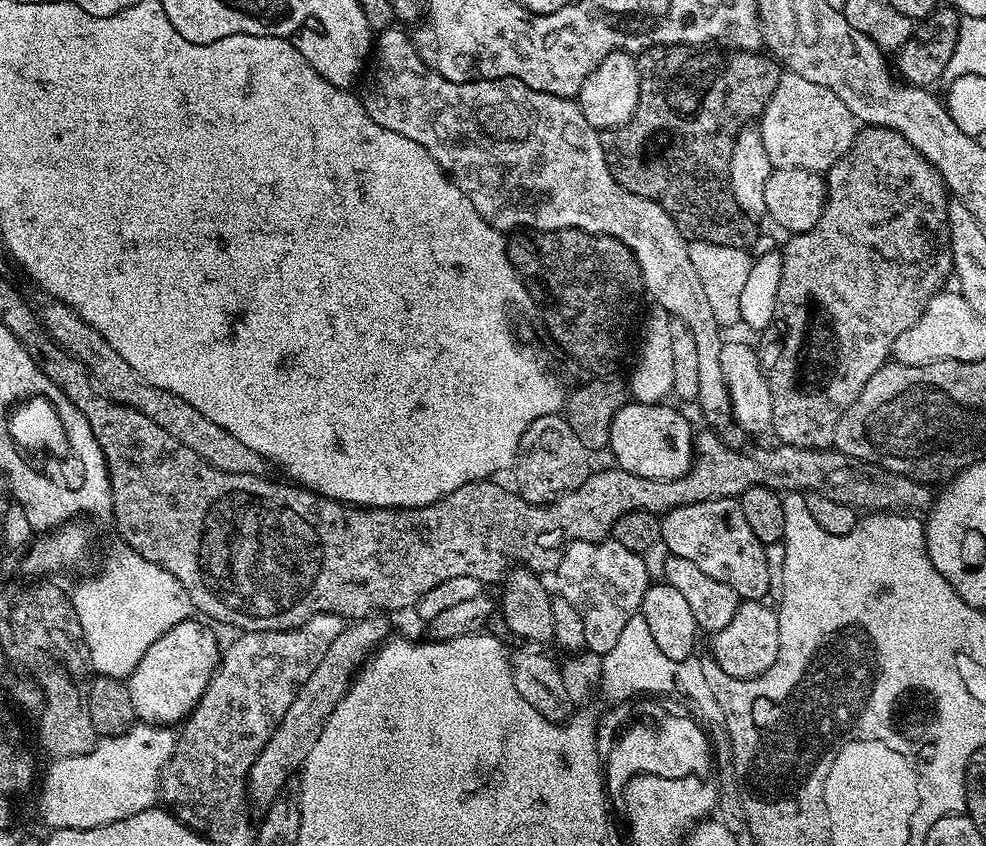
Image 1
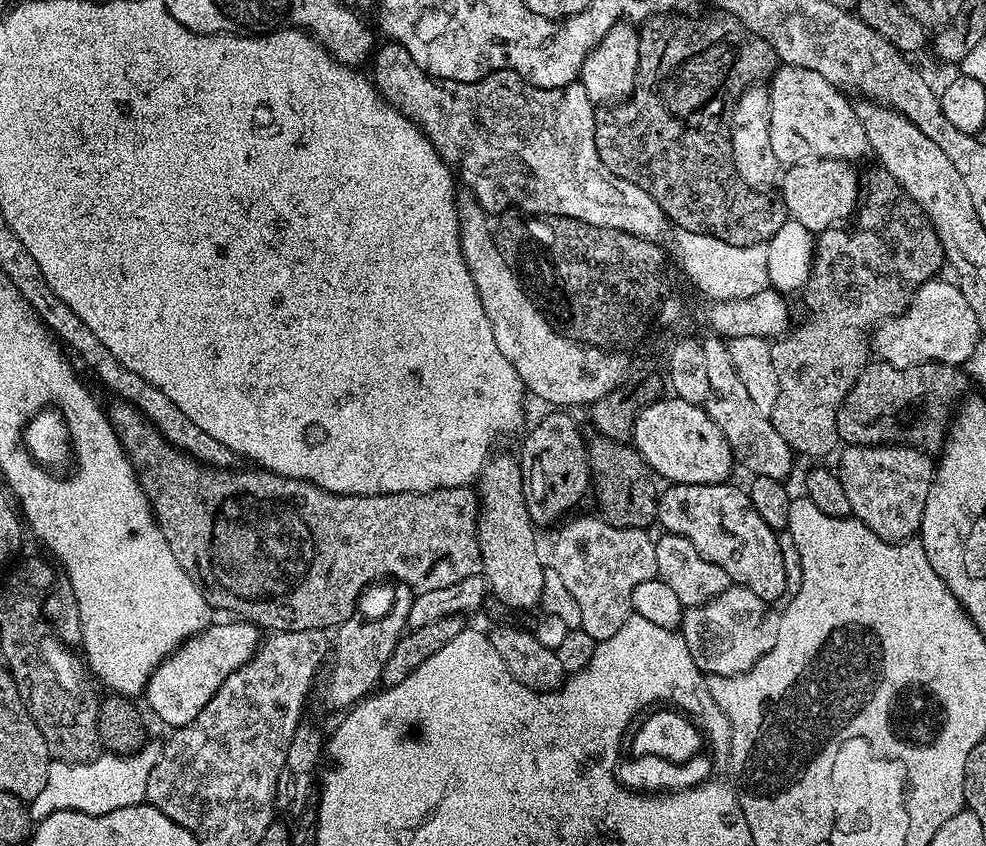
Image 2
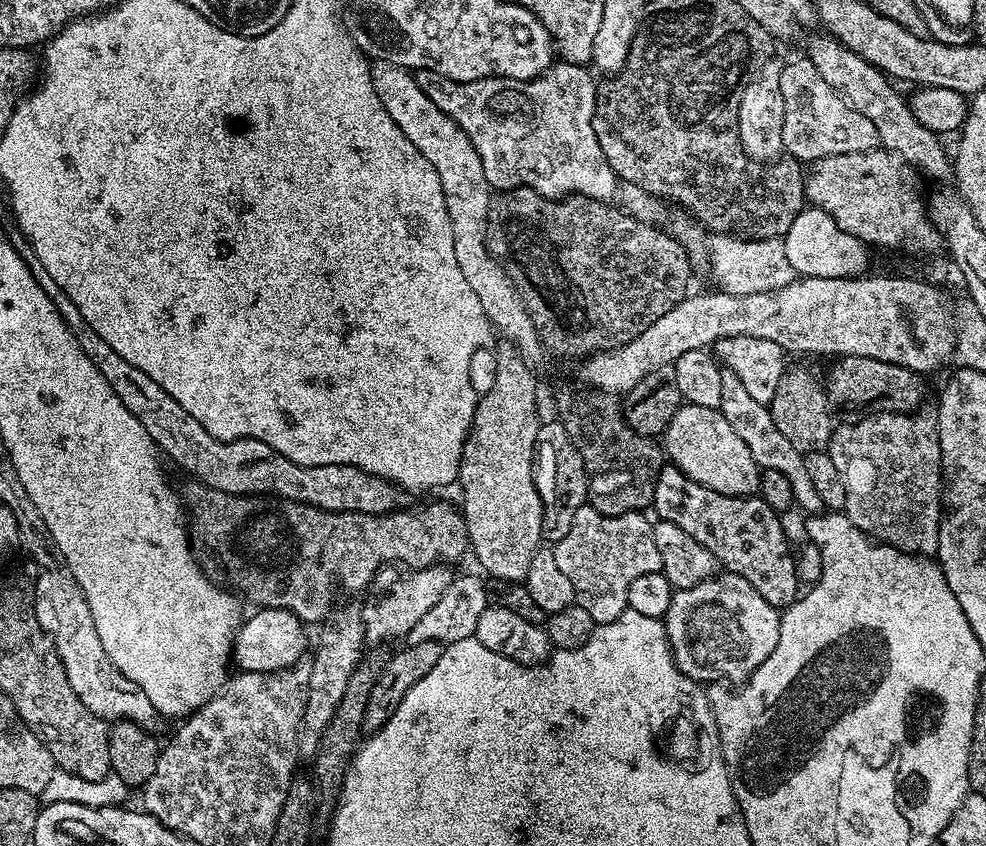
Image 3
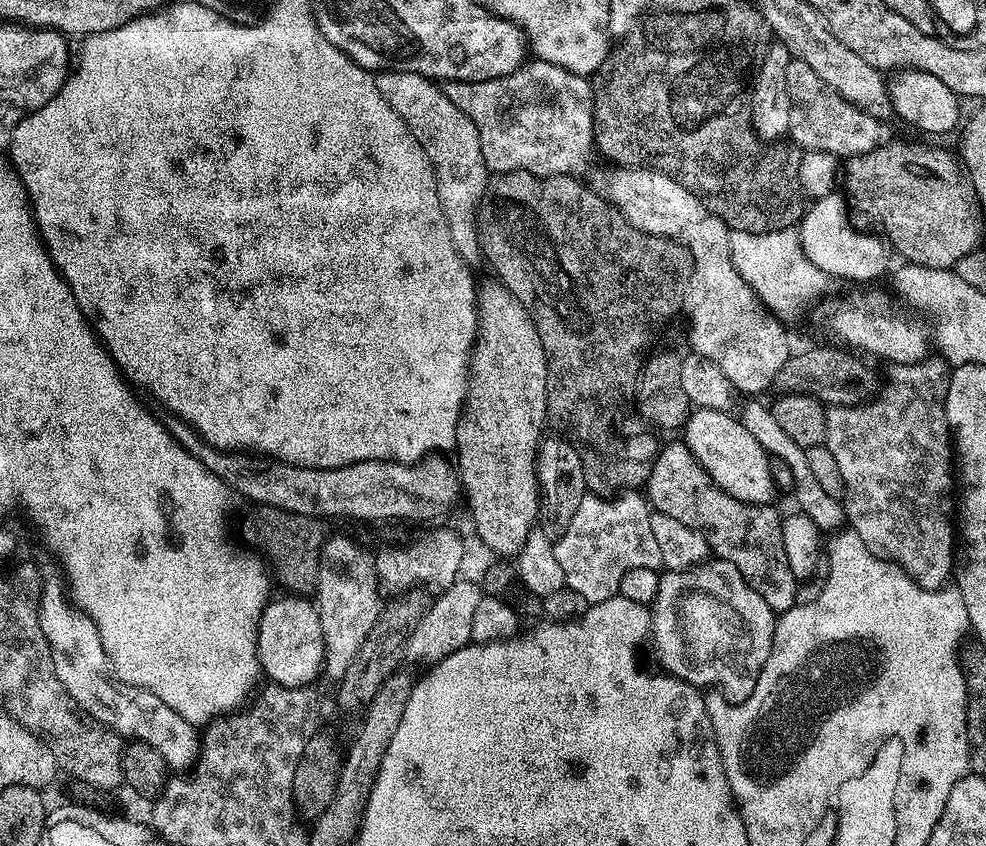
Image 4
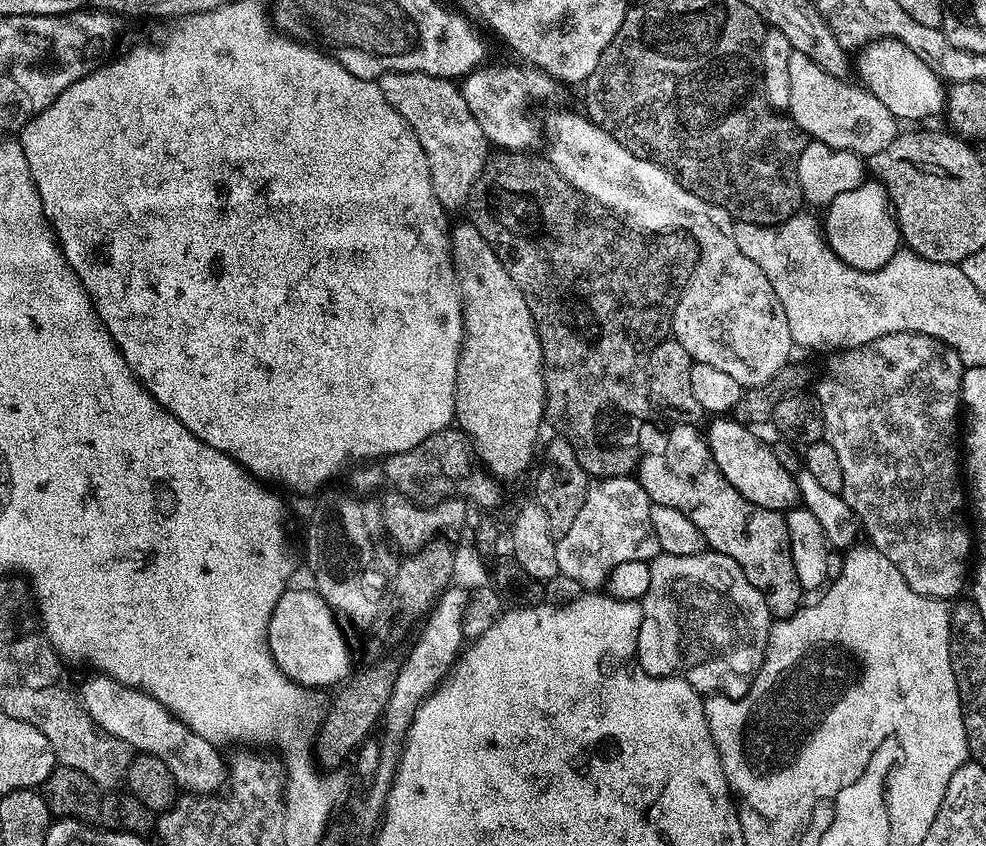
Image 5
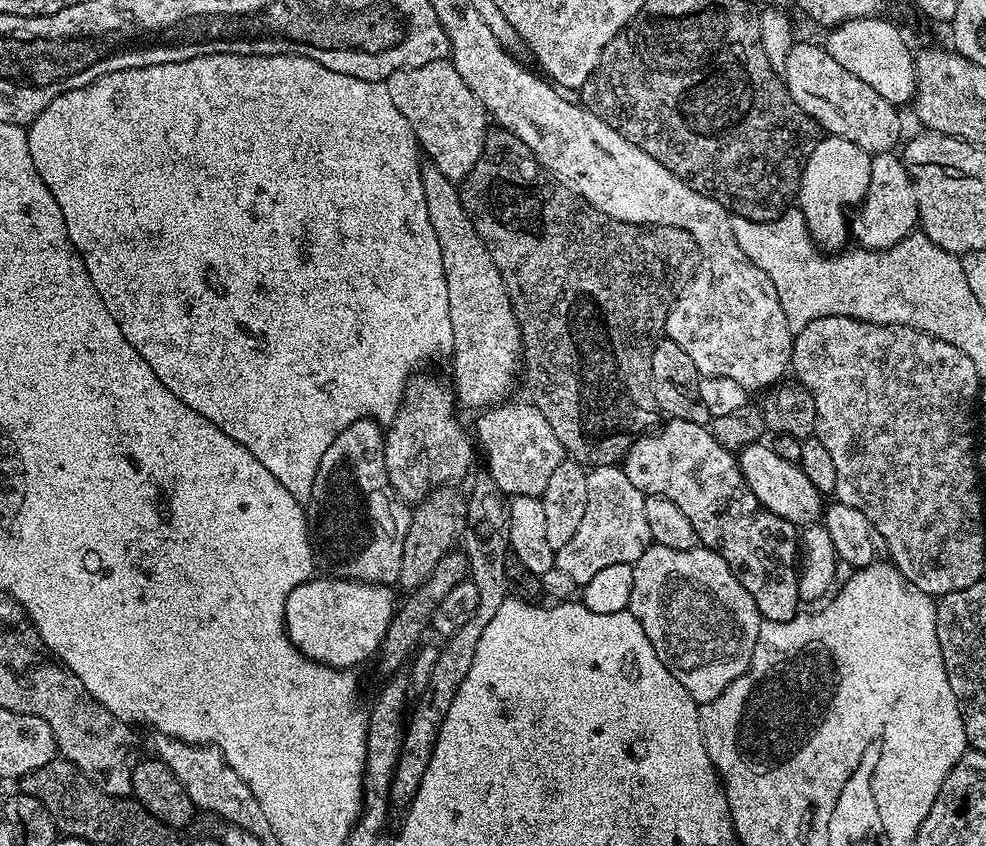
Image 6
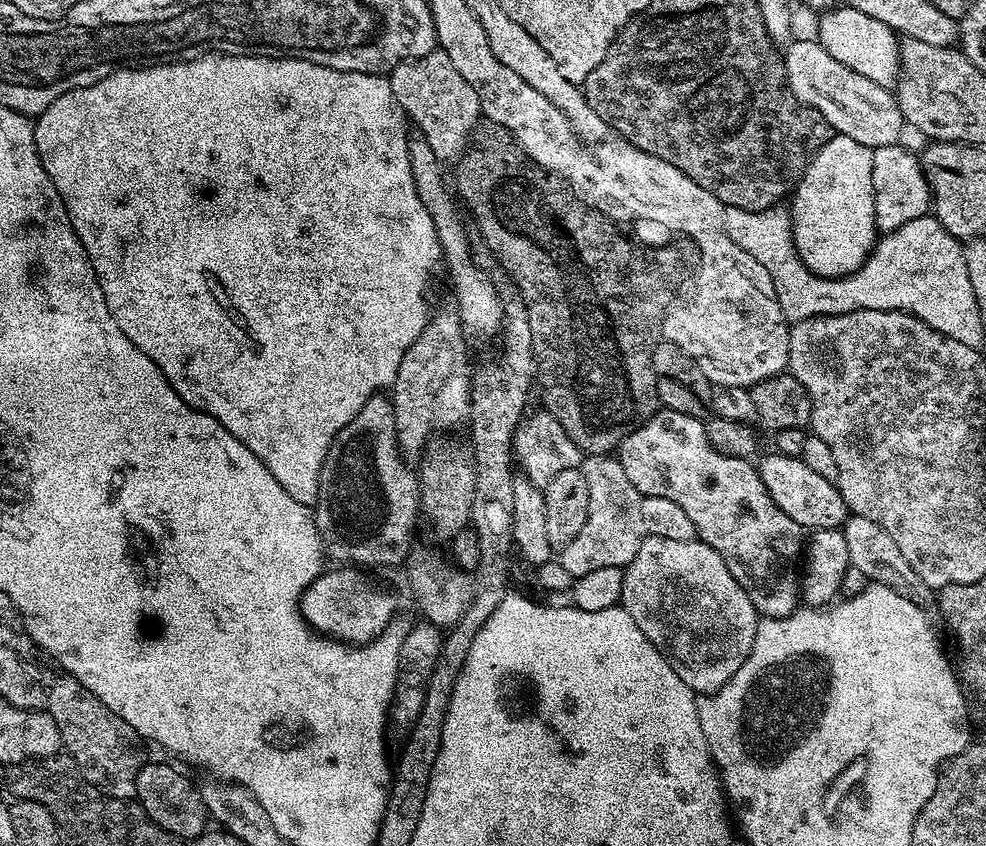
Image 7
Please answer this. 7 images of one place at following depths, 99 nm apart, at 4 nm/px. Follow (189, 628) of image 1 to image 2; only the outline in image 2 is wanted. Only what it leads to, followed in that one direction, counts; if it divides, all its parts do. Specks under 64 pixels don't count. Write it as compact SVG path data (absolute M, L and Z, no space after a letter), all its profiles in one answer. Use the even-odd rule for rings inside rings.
M232 622L236 624L209 623L203 632L185 640L175 652L154 670L148 680L146 701L152 707L152 712L164 724L169 724L169 729L175 730L194 722L202 706L214 698L218 686L234 674L256 653L262 643L261 629L255 624L247 622Z

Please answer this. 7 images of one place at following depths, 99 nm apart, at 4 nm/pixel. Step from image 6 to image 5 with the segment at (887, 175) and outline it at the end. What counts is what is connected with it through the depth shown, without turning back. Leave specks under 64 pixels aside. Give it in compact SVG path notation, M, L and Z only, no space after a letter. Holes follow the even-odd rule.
M875 178L865 179L854 190L846 190L830 206L830 210L822 216L822 231L828 244L838 254L842 262L854 266L854 270L873 272L890 258L894 258L896 252L901 251L902 237L900 226L896 222L896 213L891 197L887 189Z

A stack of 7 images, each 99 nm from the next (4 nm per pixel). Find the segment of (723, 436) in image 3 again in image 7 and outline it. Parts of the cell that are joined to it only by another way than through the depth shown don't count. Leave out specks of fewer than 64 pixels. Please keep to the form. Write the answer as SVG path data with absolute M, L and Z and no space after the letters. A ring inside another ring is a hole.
M771 455L759 461L758 471L777 506L805 530L843 529L850 513L839 487L833 481L814 474L814 470L810 470L810 466L806 466L799 456Z

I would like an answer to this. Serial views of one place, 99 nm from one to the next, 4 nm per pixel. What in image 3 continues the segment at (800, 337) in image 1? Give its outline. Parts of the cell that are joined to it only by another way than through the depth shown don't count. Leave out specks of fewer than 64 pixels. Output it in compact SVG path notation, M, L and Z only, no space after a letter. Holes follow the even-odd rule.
M804 364L797 368L785 367L778 382L778 390L774 390L770 407L774 426L782 430L782 435L790 441L790 446L802 453L823 452L827 449L834 427L831 412L833 409L830 407L825 381L816 377L814 369L807 368Z

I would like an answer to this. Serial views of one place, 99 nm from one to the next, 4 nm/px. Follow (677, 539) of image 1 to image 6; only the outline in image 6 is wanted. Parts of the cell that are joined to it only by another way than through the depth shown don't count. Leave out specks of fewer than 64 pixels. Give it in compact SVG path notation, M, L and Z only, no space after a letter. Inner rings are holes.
M669 419L667 423L661 432L653 431L651 434L638 436L632 443L622 461L626 478L630 478L630 482L634 482L634 486L638 486L638 490L645 496L670 498L670 502L674 502L674 506L678 506L678 510L682 510L682 514L690 518L690 526L694 526L697 541L703 547L718 553L726 566L730 566L738 582L746 586L761 617L770 624L788 624L790 618L797 616L802 608L798 594L800 570L797 525L786 522L786 518L778 518L778 514L760 505L758 498L754 498L754 490L750 490L742 474L737 457L718 446L705 425L673 419Z

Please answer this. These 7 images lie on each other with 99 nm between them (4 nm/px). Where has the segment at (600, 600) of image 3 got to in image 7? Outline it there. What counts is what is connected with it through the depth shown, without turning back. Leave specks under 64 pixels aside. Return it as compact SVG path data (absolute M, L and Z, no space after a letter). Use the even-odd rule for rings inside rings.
M612 454L588 456L582 470L590 490L590 514L586 514L586 526L582 526L578 538L558 552L560 564L566 566L573 578L605 566L627 568L646 535L642 526L642 496L634 482L626 478L626 470L622 470L619 459Z

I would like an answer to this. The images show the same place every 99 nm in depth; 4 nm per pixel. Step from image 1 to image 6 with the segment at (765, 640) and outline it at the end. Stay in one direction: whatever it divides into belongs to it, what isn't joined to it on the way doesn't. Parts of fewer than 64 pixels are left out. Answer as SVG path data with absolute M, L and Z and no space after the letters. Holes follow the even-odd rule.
M653 542L648 545L648 549L642 554L642 558L638 558L632 565L632 573L634 574L634 587L630 590L630 602L627 611L634 617L636 623L642 626L644 638L650 642L654 655L660 659L661 664L668 667L668 672L674 674L674 678L678 682L682 682L686 695L697 705L709 704L714 698L722 696L724 691L731 688L733 682L738 680L740 675L750 666L750 658L756 654L758 634L762 631L760 611L758 606L754 606L754 598L750 598L746 586L742 586L742 582L738 582L738 578L730 570L730 566L726 566L726 562L718 553L703 546L697 546L690 550L670 550L670 546L662 546Z

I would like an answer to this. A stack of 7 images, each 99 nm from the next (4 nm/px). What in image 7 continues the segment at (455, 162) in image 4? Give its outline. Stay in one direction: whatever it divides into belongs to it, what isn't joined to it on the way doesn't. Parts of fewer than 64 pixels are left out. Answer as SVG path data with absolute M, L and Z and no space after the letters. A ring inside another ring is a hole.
M437 50L417 60L402 62L392 71L390 79L394 98L398 102L400 111L404 113L415 128L422 130L422 134L426 134L426 142L430 142L434 154L438 154L438 158L442 161L455 161L460 153L468 147L468 137L471 136L473 128L481 119L482 113L474 86L470 86L466 82L466 78L462 78L462 74L458 74L454 62L450 62L450 54Z

